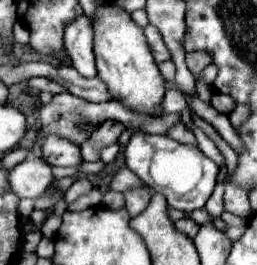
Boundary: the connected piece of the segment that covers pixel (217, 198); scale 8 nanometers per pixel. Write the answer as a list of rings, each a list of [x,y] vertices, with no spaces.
[[[220,182],[220,184],[216,184],[212,196],[210,196],[208,202],[206,202],[206,210],[208,210],[208,214],[210,214],[212,218],[218,218],[218,216],[224,212],[224,208],[222,208],[222,192],[224,192],[224,184]]]

